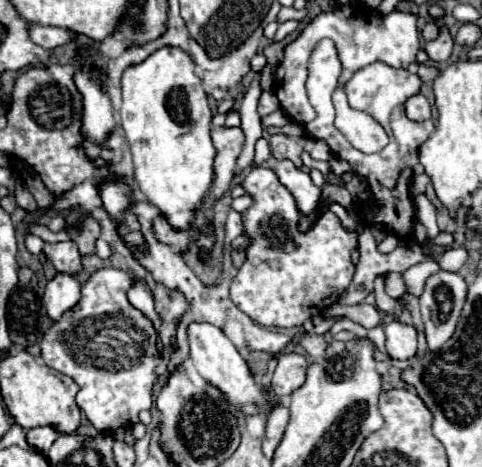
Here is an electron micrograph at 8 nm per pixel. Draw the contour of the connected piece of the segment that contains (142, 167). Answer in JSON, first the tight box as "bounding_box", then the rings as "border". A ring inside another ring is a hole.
{"bounding_box":[120,47,216,261],"border":[[[162,47],[152,53],[140,65],[132,65],[122,75],[122,109],[120,109],[120,127],[130,145],[132,161],[134,161],[134,181],[144,193],[146,201],[160,209],[160,213],[168,219],[174,231],[194,231],[198,233],[196,245],[202,251],[202,261],[210,261],[210,253],[214,249],[214,227],[206,223],[198,223],[196,213],[208,195],[214,181],[214,155],[216,149],[210,139],[212,129],[212,111],[208,107],[208,97],[202,89],[202,81],[196,75],[196,65],[178,47]]]}

